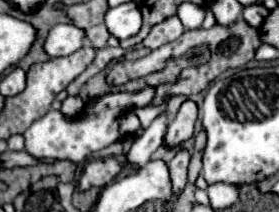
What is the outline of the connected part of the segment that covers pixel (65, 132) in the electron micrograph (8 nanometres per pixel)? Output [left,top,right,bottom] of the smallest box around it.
[25,87,155,165]

